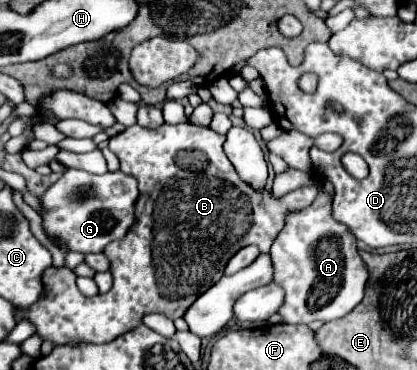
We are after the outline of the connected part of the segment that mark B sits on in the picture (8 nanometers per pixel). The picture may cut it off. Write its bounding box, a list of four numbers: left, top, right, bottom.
[17,123,319,345]

